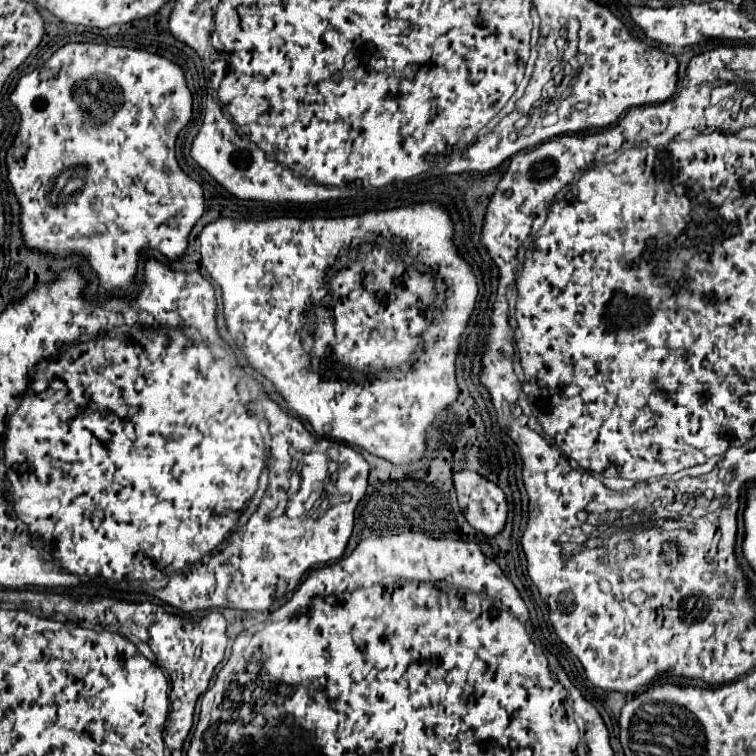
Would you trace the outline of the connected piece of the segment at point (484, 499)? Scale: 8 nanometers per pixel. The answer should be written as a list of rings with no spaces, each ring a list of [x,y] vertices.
[[[468,469],[454,473],[452,481],[466,521],[484,535],[494,537],[500,533],[508,513],[502,489],[496,483],[480,477],[480,473],[472,473]]]

